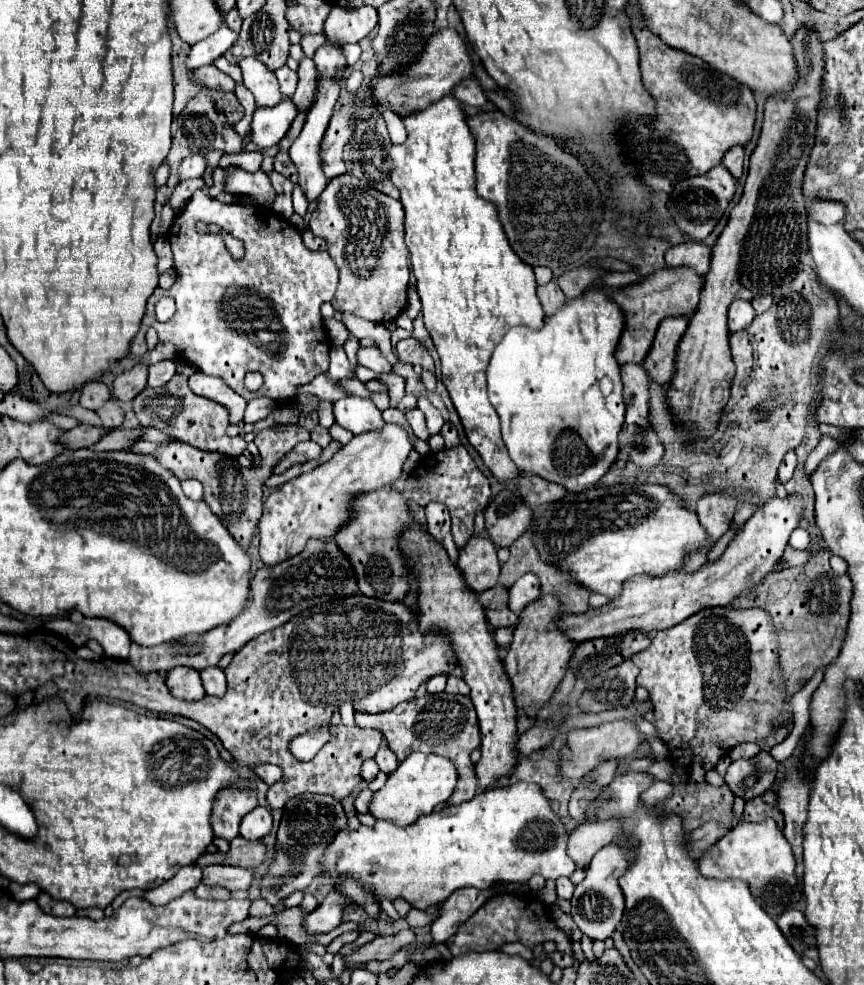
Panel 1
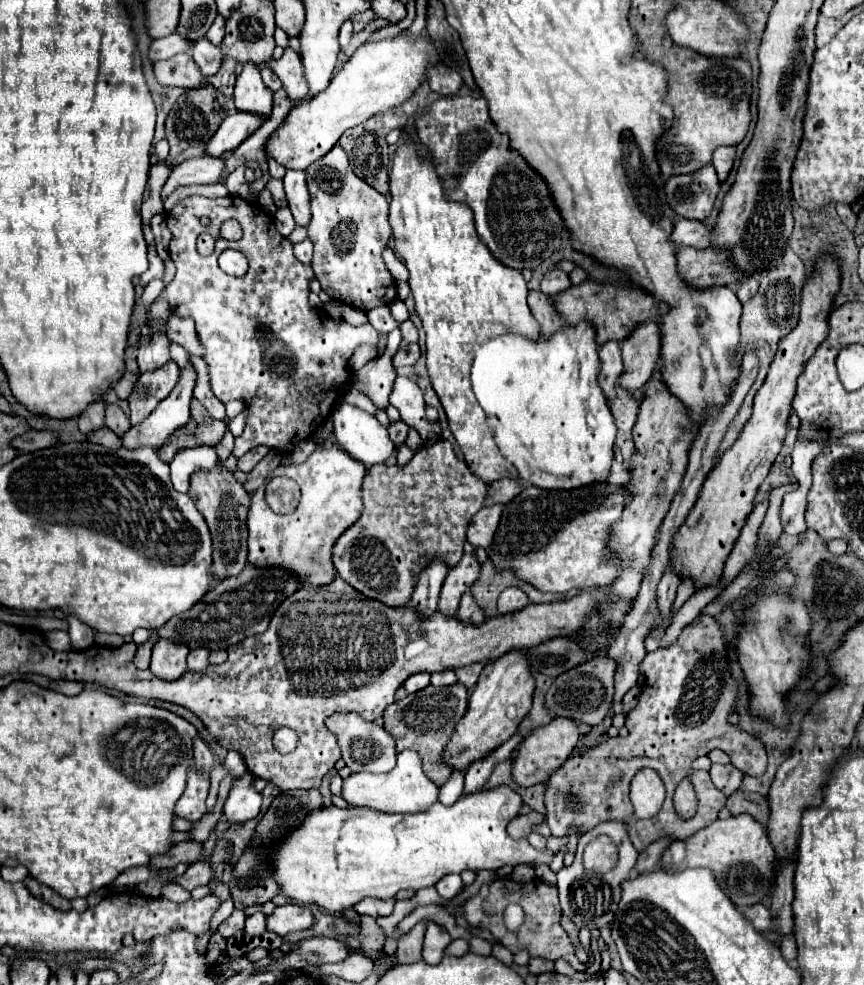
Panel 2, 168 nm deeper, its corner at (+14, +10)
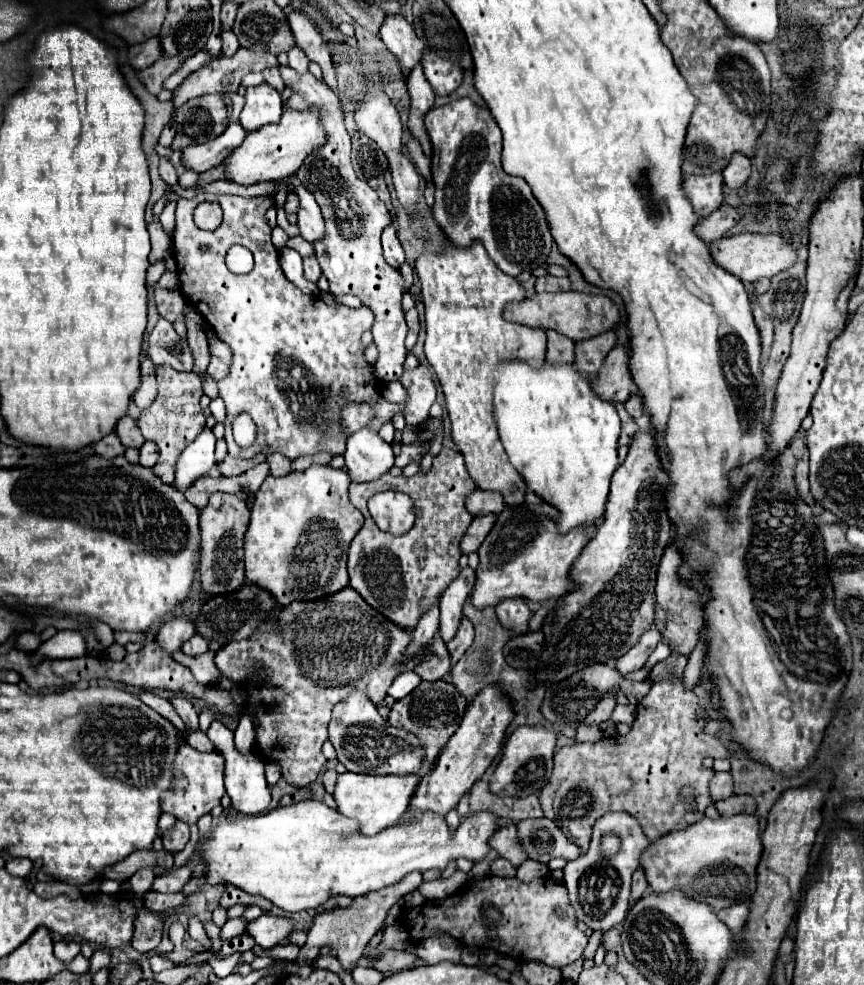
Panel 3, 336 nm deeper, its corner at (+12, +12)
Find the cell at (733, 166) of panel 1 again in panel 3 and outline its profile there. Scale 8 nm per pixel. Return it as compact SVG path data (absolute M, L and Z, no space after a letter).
M734 154L732 162L722 172L724 174L724 184L728 188L732 188L732 190L738 190L748 182L750 172L752 172L750 160L746 156L742 156L742 154Z

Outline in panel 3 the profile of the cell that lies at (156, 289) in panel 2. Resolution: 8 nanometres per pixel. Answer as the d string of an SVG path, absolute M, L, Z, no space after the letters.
M160 318L148 338L148 358L158 364L168 364L178 372L192 372L194 356L184 338L180 338L174 326Z

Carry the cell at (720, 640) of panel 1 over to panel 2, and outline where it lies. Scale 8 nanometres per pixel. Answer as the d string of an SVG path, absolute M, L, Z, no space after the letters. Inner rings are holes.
M700 614L696 622L682 628L682 632L674 644L670 644L666 648L658 648L654 652L648 652L646 658L640 662L640 672L644 674L646 682L642 686L642 694L640 694L636 708L630 710L626 716L626 728L630 730L628 736L626 738L616 736L616 738L610 738L608 742L600 742L596 748L590 748L586 752L574 752L568 758L568 762L562 766L562 770L552 774L552 778L548 778L548 782L546 782L546 822L554 836L568 836L572 832L584 834L584 832L592 830L594 826L598 826L600 822L618 820L618 822L626 824L634 848L638 852L644 852L648 844L652 844L654 840L658 840L662 836L688 838L688 836L696 834L704 826L712 824L718 818L720 810L725 807L727 798L713 785L709 772L692 770L690 764L698 756L704 756L714 748L720 748L720 750L728 752L728 756L732 758L732 764L736 768L740 768L742 772L748 772L750 776L762 776L766 772L764 744L758 738L754 738L752 734L744 732L740 726L728 722L728 716L732 714L732 710L736 706L738 694L736 694L736 680L730 678L724 628L716 622L716 618L712 618L708 614ZM642 768L654 768L666 786L666 800L664 800L660 812L648 820L634 816L634 808L628 798L630 780ZM686 778L694 786L694 792L698 798L698 810L692 818L678 816L678 812L674 810L674 800L672 800L676 786Z

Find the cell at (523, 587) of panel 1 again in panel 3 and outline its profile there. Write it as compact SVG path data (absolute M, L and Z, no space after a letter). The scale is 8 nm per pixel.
M502 600L496 606L496 618L510 634L528 632L530 616L532 616L532 612L528 610L524 600Z

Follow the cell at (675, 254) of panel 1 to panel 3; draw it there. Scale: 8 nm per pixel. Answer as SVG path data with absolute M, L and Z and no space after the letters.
M722 204L722 208L718 208L712 216L704 218L694 230L696 234L704 240L704 242L716 242L720 240L734 224L738 224L738 220L742 218L742 212L730 204Z

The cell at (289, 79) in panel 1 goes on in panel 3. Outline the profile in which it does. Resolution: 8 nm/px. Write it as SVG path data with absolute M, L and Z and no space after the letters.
M272 66L272 68L266 68L264 72L264 78L266 78L266 82L270 84L270 86L274 86L278 92L282 92L284 90L284 80L282 80L282 74L280 74L280 70L278 70L278 66Z

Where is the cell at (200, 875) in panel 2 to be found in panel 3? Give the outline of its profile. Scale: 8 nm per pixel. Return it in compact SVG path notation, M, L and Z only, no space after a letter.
M182 866L182 868L174 868L174 870L166 870L164 874L156 876L154 882L152 882L152 888L154 892L180 892L182 886L192 878L192 872L190 868Z

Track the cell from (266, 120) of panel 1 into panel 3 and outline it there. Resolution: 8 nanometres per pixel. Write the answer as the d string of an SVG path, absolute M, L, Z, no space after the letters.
M230 124L222 136L204 144L192 144L182 148L182 164L194 172L206 172L222 164L222 160L244 140L246 130L240 124Z

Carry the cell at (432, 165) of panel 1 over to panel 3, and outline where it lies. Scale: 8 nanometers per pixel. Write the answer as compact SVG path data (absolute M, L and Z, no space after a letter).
M448 242L440 256L426 252L416 260L416 272L422 282L422 300L426 306L424 354L444 390L452 440L462 452L468 474L480 490L500 492L504 504L522 506L526 484L508 462L498 438L492 416L494 378L490 370L502 360L520 360L532 368L540 368L546 356L546 332L502 318L504 306L524 300L526 290L516 278L502 274L478 242L466 250L454 248Z

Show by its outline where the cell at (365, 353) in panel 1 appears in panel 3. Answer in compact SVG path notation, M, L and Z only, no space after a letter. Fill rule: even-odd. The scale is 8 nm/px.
M202 192L194 196L192 200L178 198L176 208L176 232L174 232L174 256L178 262L178 276L182 284L182 294L186 300L198 308L198 312L204 316L204 320L214 328L218 338L226 342L232 352L232 370L230 374L220 380L220 398L226 402L226 442L228 442L228 454L234 458L254 458L256 454L274 454L280 452L288 460L294 460L304 454L316 454L316 452L330 452L332 456L340 456L346 450L346 434L340 430L342 420L342 408L344 404L378 404L374 408L374 418L368 422L368 428L378 432L382 424L392 422L394 414L402 414L408 426L420 426L422 420L428 418L430 406L436 402L436 386L432 380L432 374L426 366L416 366L414 370L404 370L398 382L406 388L408 400L406 404L392 404L382 398L380 394L380 378L374 372L374 366L364 358L364 346L360 342L360 336L372 328L374 314L368 306L360 308L348 308L342 304L326 304L324 300L304 294L298 290L288 278L284 276L280 264L278 264L278 250L270 242L272 228L266 222L266 210L274 206L272 196L256 196L256 198L244 198L244 196L232 196L232 194L208 194ZM200 202L218 202L224 210L222 226L214 232L200 230L194 220L192 212ZM206 244L206 252L200 250L200 246ZM242 244L254 254L254 270L250 274L232 274L226 268L226 252L230 246ZM248 412L258 428L256 440L252 446L240 448L232 438L232 420L240 414Z

